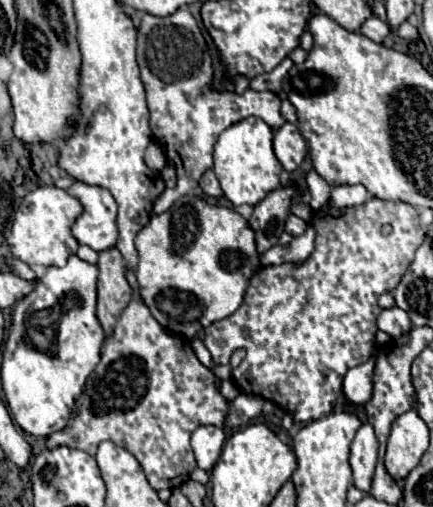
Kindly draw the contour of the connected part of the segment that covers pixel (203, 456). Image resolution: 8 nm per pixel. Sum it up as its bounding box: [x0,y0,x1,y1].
[191,426,225,472]

